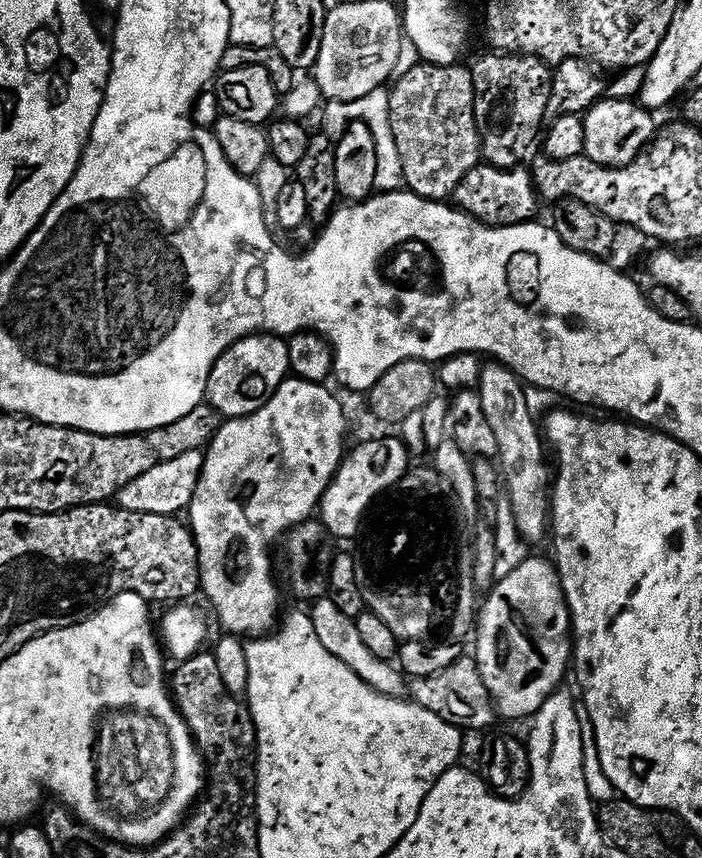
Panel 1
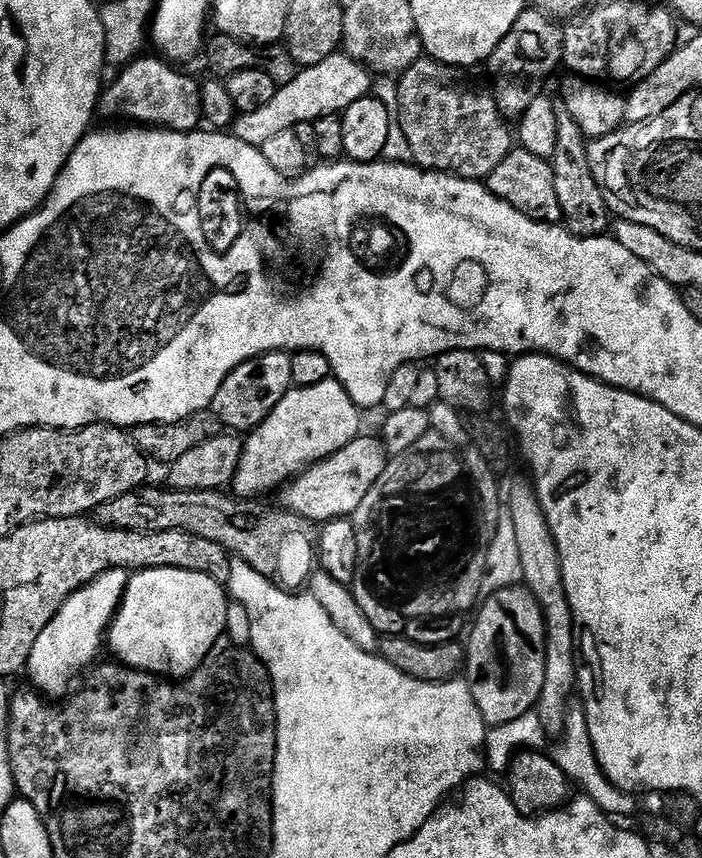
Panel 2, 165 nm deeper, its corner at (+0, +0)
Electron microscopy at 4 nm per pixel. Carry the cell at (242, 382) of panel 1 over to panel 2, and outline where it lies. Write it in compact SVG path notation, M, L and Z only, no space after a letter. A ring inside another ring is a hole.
M267 352L265 356L255 356L254 359L247 360L245 364L235 368L226 378L226 382L222 382L214 405L215 419L223 427L225 424L228 427L225 429L233 433L247 434L272 413L291 387L293 387L292 356L289 353Z

